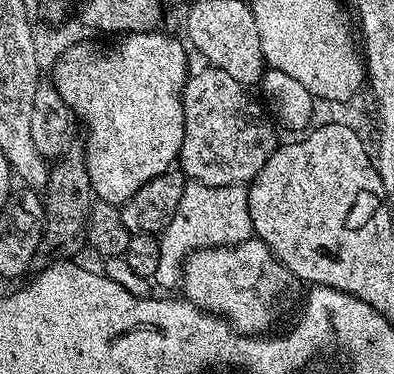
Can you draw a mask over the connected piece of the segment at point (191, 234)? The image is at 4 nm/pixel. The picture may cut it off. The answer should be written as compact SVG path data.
M187 183L180 206L172 222L158 236L160 242L160 263L156 265L153 283L162 288L179 287L182 265L186 257L200 248L231 248L254 236L252 214L248 212L248 188L245 184L232 186L208 186Z

